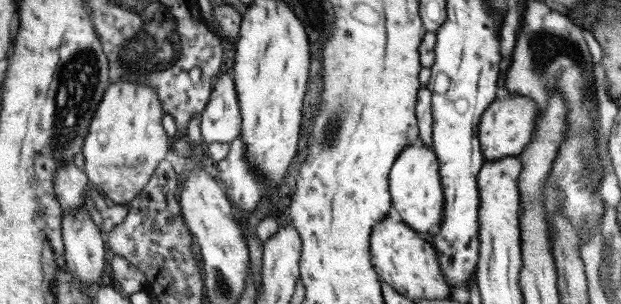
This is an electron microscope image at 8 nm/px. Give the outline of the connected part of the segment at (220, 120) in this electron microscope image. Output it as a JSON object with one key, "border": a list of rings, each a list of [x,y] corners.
{"border":[[[223,72],[214,80],[211,95],[201,114],[199,131],[203,142],[230,143],[238,137],[241,115],[233,83],[233,72]]]}

